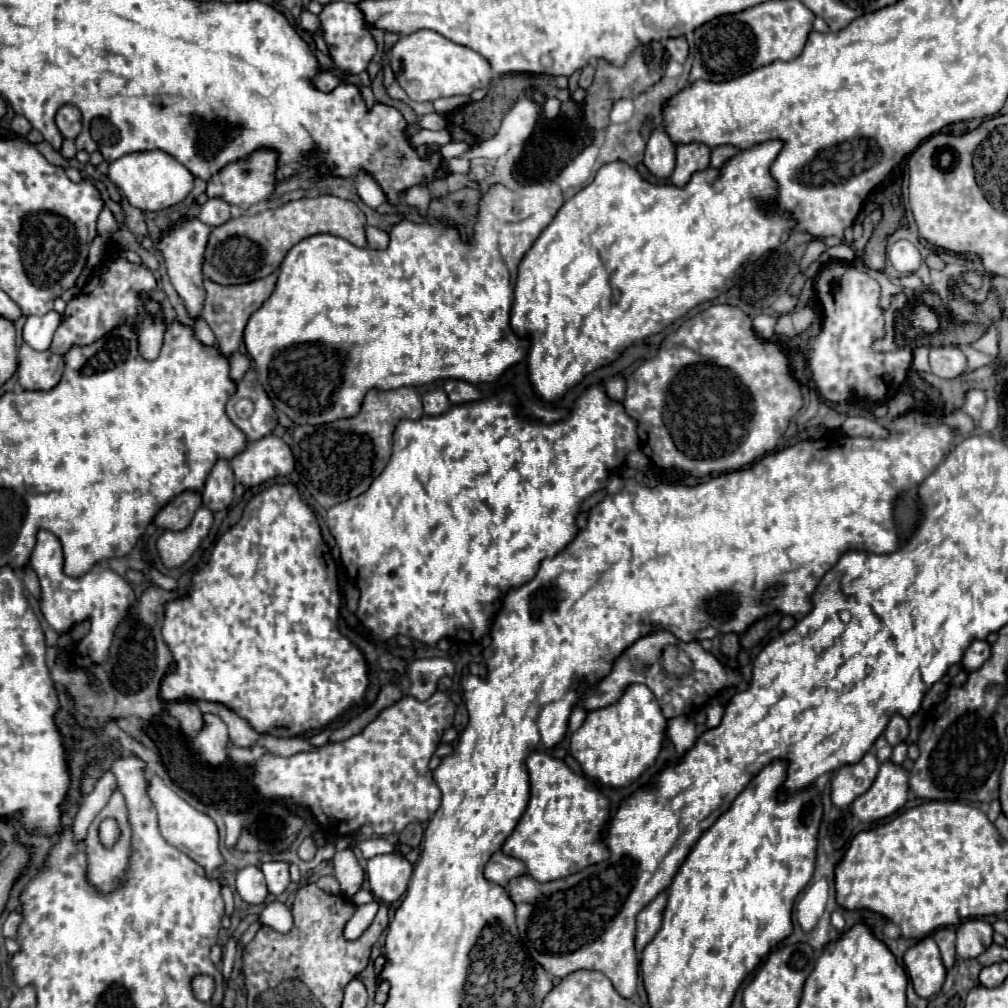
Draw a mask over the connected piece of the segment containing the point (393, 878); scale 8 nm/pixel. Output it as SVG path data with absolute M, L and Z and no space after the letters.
M402 853L378 855L368 861L366 869L372 895L386 903L392 903L402 897L412 877L412 865Z

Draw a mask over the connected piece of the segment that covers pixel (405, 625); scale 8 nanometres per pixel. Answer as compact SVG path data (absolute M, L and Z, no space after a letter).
M590 387L586 389L578 401L576 407L572 409L572 415L560 423L554 425L532 425L532 421L520 419L516 415L518 399L512 391L504 389L488 399L466 403L466 405L452 405L446 413L438 417L428 417L424 415L418 421L400 421L394 431L394 447L392 447L392 457L384 471L372 481L366 493L352 497L344 503L338 503L328 509L326 515L326 525L336 539L336 545L340 549L340 559L342 565L348 571L348 577L352 577L360 589L360 599L358 599L358 611L356 617L358 621L368 627L372 633L376 633L380 639L388 641L396 635L408 635L412 639L418 639L426 645L436 645L442 637L454 638L459 643L474 643L480 641L490 633L492 619L502 607L502 597L514 589L524 585L534 577L538 571L540 561L548 555L558 555L562 549L574 541L578 527L576 527L576 515L580 513L580 505L584 503L586 497L596 493L598 489L606 487L608 481L608 469L612 471L614 465L624 463L626 455L630 451L638 449L638 433L636 433L636 421L626 415L620 403L614 403L606 397L602 387Z

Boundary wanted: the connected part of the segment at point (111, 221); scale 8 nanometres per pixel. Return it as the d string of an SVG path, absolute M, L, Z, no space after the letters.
M106 206L100 211L100 217L97 220L97 233L99 236L109 238L119 229L119 224L114 215L108 211Z

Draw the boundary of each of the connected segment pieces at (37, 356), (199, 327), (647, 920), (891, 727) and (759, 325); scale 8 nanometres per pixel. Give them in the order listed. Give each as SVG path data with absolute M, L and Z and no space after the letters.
M30 345L18 349L18 381L28 391L50 391L58 385L64 359L50 351L36 351Z
M202 319L194 321L194 329L196 329L198 339L200 339L204 345L208 345L208 347L214 347L214 345L216 345L216 337L214 337L212 329L210 329Z
M662 891L648 907L644 907L638 915L636 921L636 951L640 953L654 937L654 933L660 929L662 925L662 913L666 909L668 895L666 891Z
M894 715L884 731L884 737L892 747L898 745L900 741L904 741L908 737L908 721L902 715Z
M758 315L754 317L754 329L762 339L772 339L774 337L774 325L776 325L778 317L772 315Z

